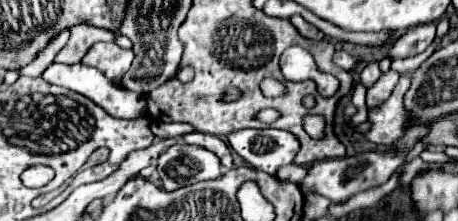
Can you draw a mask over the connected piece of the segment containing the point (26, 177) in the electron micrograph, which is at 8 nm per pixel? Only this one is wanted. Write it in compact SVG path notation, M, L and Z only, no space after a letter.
M31 165L29 169L25 169L23 171L23 175L21 175L21 181L23 181L23 185L28 188L40 188L51 179L55 177L55 171L51 169L51 167L45 167L45 165Z

